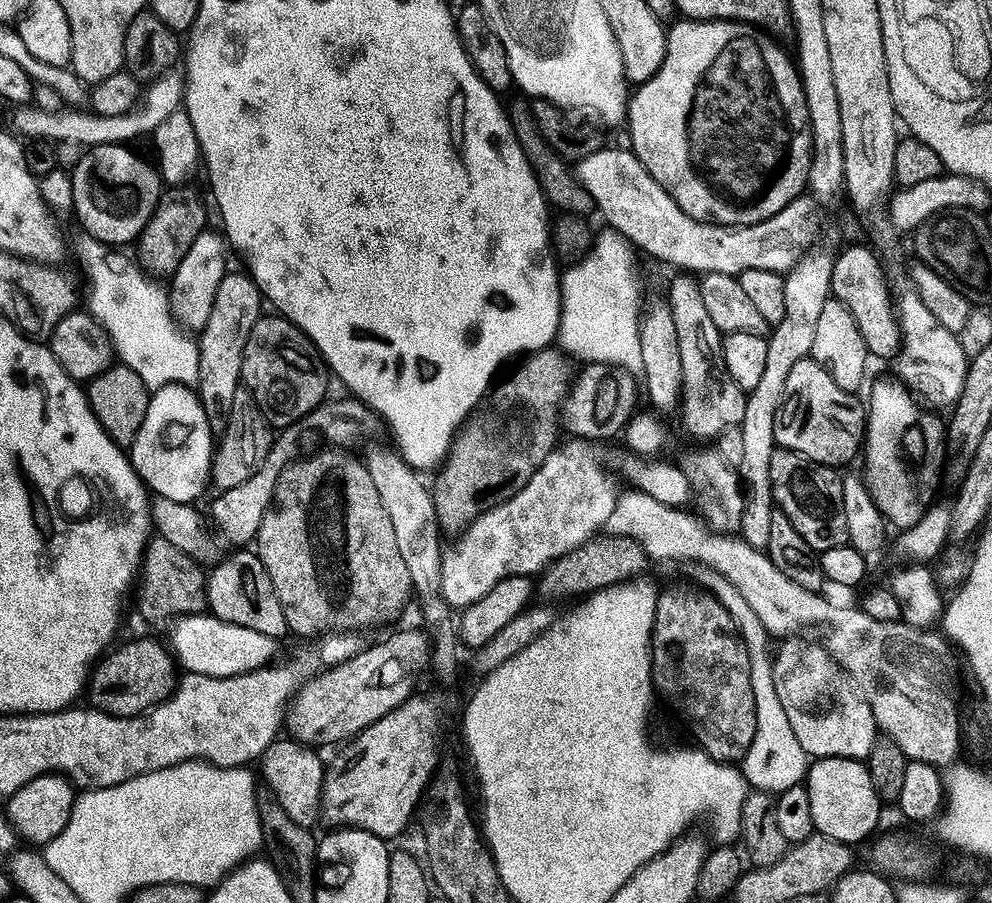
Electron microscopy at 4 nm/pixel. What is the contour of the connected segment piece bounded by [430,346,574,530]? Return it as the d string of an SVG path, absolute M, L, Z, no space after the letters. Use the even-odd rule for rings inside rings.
M556 346L541 348L539 352L525 355L515 368L516 377L509 382L503 380L492 405L480 408L484 416L480 416L480 419L474 415L468 417L452 442L447 459L435 473L436 485L433 483L430 488L441 529L463 530L484 512L518 494L518 490L522 490L522 486L530 482L530 478L542 466L542 462L546 462L546 458L556 451L556 435L561 435L562 432L560 409L574 379L574 368L572 372L571 363L573 364L573 361Z

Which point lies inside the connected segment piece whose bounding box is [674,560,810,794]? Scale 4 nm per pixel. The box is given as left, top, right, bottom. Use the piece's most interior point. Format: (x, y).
(775, 761)

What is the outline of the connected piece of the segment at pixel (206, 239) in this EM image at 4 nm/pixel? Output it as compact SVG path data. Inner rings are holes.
M210 228L200 232L186 252L186 257L178 264L178 270L170 278L168 289L172 316L181 327L190 332L199 332L205 326L212 311L218 285L228 272L225 262L226 254L228 255L226 240L219 231L216 232L212 232Z

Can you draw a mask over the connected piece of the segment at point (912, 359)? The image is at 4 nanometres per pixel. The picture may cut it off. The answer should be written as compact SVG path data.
M915 290L898 292L895 299L900 324L901 345L893 363L895 377L929 407L953 407L963 391L969 359L960 338L942 327L934 314L926 309Z

